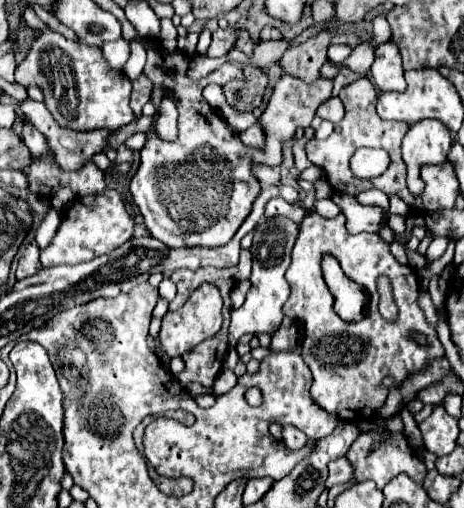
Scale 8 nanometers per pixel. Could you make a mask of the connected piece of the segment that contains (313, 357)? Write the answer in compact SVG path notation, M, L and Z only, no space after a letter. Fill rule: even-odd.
M318 214L304 216L298 226L298 238L292 248L292 264L286 270L286 280L290 284L290 298L284 304L284 314L302 324L302 358L312 370L312 398L328 412L334 412L344 422L370 422L378 410L386 404L388 388L380 386L380 380L394 370L394 384L402 384L410 374L424 372L430 358L444 358L444 346L438 340L434 326L428 324L424 312L416 304L418 296L418 276L410 266L402 266L390 254L388 244L378 234L348 234L344 218L320 218ZM322 254L338 256L344 274L368 290L370 302L368 312L360 322L342 322L334 312L334 298L322 278L320 260ZM380 276L388 276L394 292L394 302L398 306L398 320L388 322L378 312L380 294L376 282ZM410 332L422 332L428 336L430 348L420 348L410 340Z

